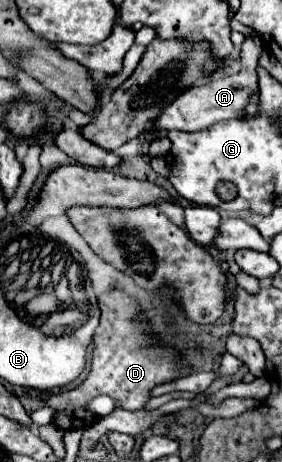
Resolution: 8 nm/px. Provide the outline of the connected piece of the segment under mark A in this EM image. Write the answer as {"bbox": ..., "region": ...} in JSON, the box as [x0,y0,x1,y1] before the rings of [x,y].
{"bbox":[153,37,261,131],"region":[[[245,37],[240,50],[242,67],[237,75],[213,77],[209,83],[187,89],[169,107],[163,109],[161,117],[157,121],[153,121],[153,127],[159,129],[159,131],[171,131],[171,129],[201,131],[201,129],[211,127],[217,121],[237,119],[245,111],[245,107],[249,103],[249,97],[259,91],[259,85],[257,85],[257,59],[261,55],[261,47],[251,37]]]}

